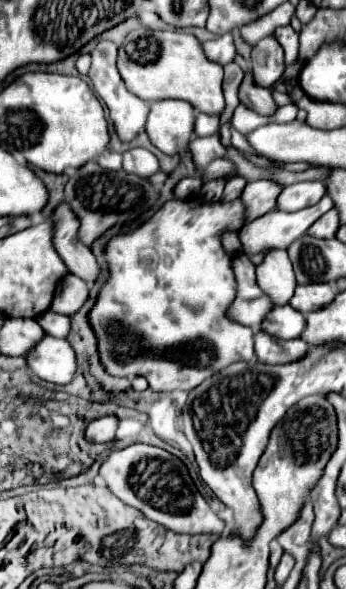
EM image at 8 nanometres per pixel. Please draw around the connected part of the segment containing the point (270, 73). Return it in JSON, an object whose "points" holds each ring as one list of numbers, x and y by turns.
{"points":[[267,35,261,39,251,53,251,65,253,65,253,75,255,81,261,87,271,87,275,81,281,79,285,71,283,63,283,47,275,39,275,35]]}

